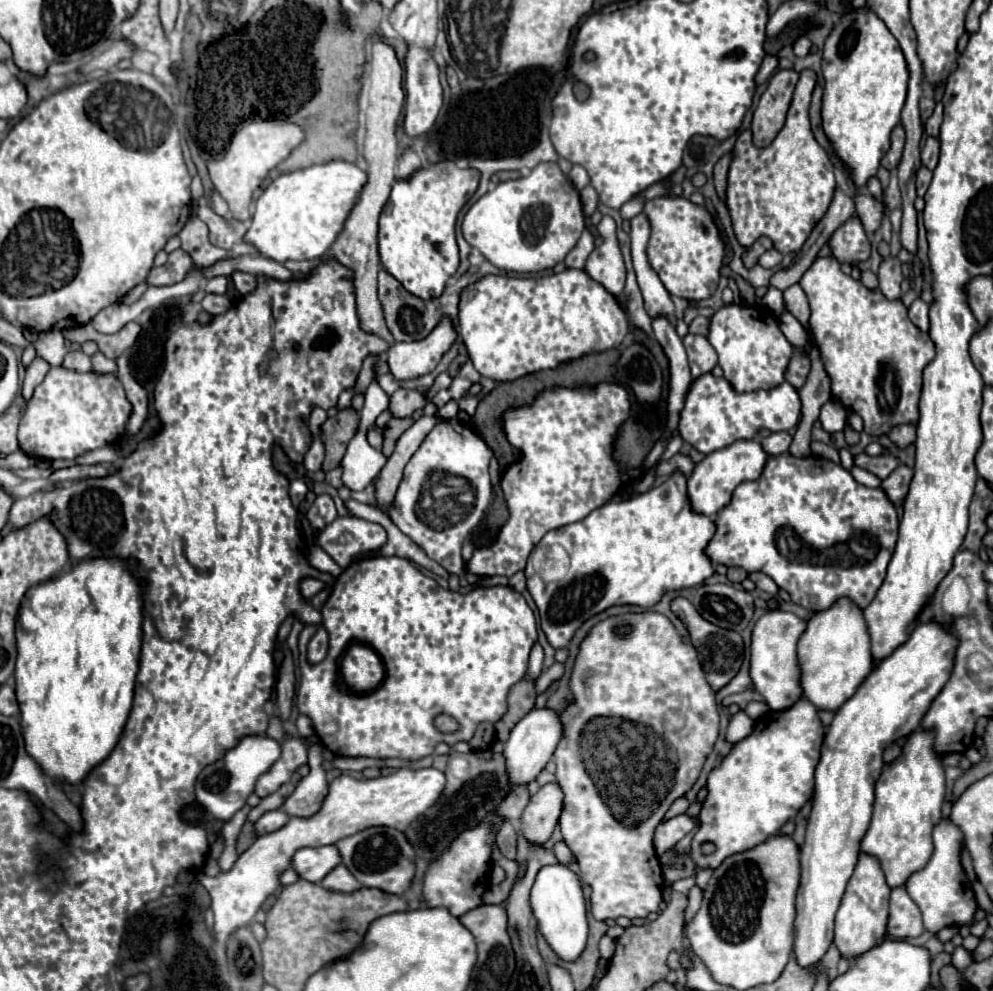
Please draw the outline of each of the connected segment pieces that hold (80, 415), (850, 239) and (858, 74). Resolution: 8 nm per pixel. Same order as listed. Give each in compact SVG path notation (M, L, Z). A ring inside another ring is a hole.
M61 330L41 332L35 348L37 356L49 364L49 372L35 388L19 422L17 438L21 450L35 458L75 460L91 450L115 446L117 440L127 432L127 420L133 414L119 376L115 372L101 374L95 370L77 372L65 368L65 340Z
M849 218L841 228L837 228L829 240L829 246L833 256L839 262L847 262L847 264L865 262L871 252L869 238L857 218Z
M851 10L841 16L823 50L823 132L831 142L833 154L849 168L849 178L863 188L877 174L879 162L889 146L891 130L899 124L901 108L907 96L909 70L895 42L895 36L863 10Z

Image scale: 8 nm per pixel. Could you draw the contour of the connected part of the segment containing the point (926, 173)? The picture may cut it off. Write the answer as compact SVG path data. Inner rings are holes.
M921 166L917 170L917 196L923 196L927 192L927 186L931 184L931 178L933 178L933 172L925 166Z

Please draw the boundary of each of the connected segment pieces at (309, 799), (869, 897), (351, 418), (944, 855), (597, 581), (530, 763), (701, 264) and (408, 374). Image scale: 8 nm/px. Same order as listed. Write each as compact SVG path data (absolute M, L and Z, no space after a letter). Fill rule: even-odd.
M311 738L305 740L307 740L311 772L299 780L293 794L281 806L281 810L285 810L289 816L301 816L301 818L309 818L311 814L315 814L321 808L323 798L327 796L327 772L323 770L323 746L313 742Z
M861 852L859 862L853 870L853 876L847 882L845 894L841 898L841 906L835 916L835 946L841 950L843 956L855 958L871 946L877 946L883 942L885 926L887 926L887 906L889 906L889 892L891 888L885 882L885 874L881 870L881 864L875 856Z
M353 408L341 410L335 418L327 418L321 424L321 438L325 442L325 462L323 470L333 470L341 464L349 440L355 436L359 428L359 412Z
M941 818L933 830L933 842L935 842L935 850L927 866L909 876L909 896L919 906L925 928L937 934L941 928L947 926L973 924L977 902L971 890L971 882L961 866L963 832L949 818Z
M675 470L661 486L651 488L645 494L633 496L629 500L611 500L605 506L593 510L587 518L553 530L545 544L561 544L567 550L567 574L557 582L543 582L543 578L533 568L531 554L524 569L526 588L539 608L541 630L545 632L549 644L553 648L565 648L585 620L611 606L635 604L649 608L655 606L667 590L681 590L701 584L715 570L713 562L703 554L703 546L707 546L711 534L715 534L715 524L711 518L691 512L687 502L687 480L679 470Z
M533 708L525 718L521 718L511 730L509 740L505 742L507 770L511 770L511 784L529 784L539 776L549 758L553 756L559 740L563 736L563 726L559 714L551 708Z
M653 198L645 202L645 210L651 222L651 240L649 240L649 262L653 266L653 270L657 272L657 276L661 278L663 286L667 288L669 294L685 298L685 300L707 300L711 298L711 294L717 290L719 284L719 270L723 266L723 258L725 258L725 242L719 234L719 228L713 220L713 216L707 212L705 206L697 206L687 198Z
M443 316L441 322L423 340L397 342L389 348L389 368L397 380L413 380L429 374L439 364L441 356L459 338L451 318Z

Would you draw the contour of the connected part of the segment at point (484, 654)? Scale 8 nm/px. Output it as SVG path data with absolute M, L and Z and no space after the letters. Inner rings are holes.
M379 556L379 558L365 558L365 560L359 560L359 562L353 562L349 568L345 568L337 580L335 580L335 586L331 590L331 596L329 600L325 602L323 610L323 626L329 634L329 650L327 650L327 656L325 660L317 662L317 664L309 664L307 662L307 642L309 638L315 634L315 628L311 626L305 626L301 636L299 636L299 648L301 648L301 686L299 686L299 692L297 692L297 706L299 706L299 712L301 714L307 714L313 722L313 728L315 728L315 734L317 738L323 742L323 746L327 750L331 750L335 756L369 756L369 758L403 758L403 760L419 760L423 756L429 756L433 754L435 746L439 742L447 742L447 744L455 744L455 742L469 742L475 728L481 724L481 722L497 722L505 712L507 712L507 692L509 688L519 682L525 672L527 672L527 660L529 660L529 652L531 652L531 646L537 642L537 626L535 626L535 616L531 612L531 608L527 606L525 598L515 592L513 588L509 586L491 586L491 588L475 588L471 590L469 594L461 596L457 592L451 592L451 590L445 590L441 588L433 578L421 574L409 560L405 558L397 558L397 556ZM345 652L343 660L341 660L341 676L345 680L345 684L355 690L355 692L367 692L367 694L347 694L345 686L341 684L339 680L339 658L341 654ZM439 714L449 714L453 716L457 722L459 722L459 730L457 732L451 732L451 734L443 734L435 728L433 720L435 716Z

